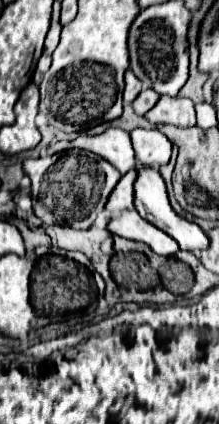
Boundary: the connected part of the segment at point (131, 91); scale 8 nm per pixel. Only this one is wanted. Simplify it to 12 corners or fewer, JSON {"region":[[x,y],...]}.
{"region":[[133,71],[125,73],[125,103],[139,95],[141,83]]}

